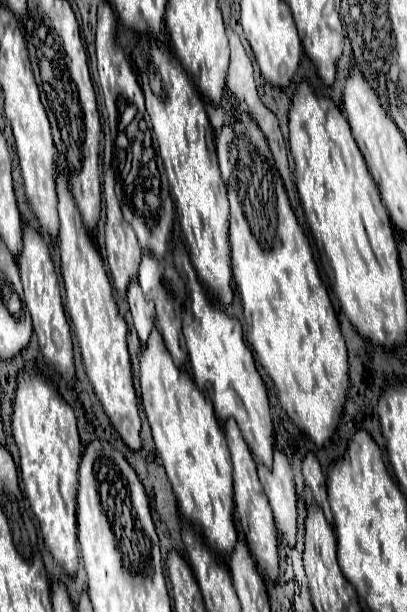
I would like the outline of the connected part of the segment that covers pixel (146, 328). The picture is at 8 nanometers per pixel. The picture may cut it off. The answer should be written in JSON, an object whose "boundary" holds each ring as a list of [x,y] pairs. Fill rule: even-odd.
{"boundary":[[[133,279],[129,285],[127,301],[129,301],[129,309],[133,315],[133,323],[135,323],[139,341],[141,341],[141,345],[145,345],[151,329],[155,327],[155,309],[153,309],[153,303],[143,297],[143,291],[141,291],[137,279]]]}

